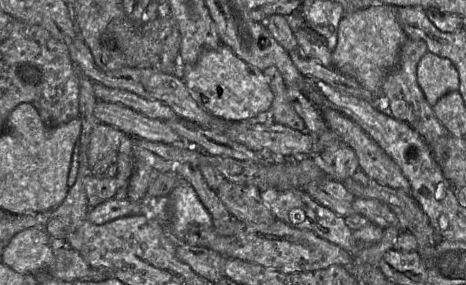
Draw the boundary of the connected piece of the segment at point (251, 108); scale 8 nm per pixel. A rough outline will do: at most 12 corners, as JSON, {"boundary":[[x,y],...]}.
{"boundary":[[228,46],[178,73],[196,102],[225,120],[270,109],[264,73]]}

